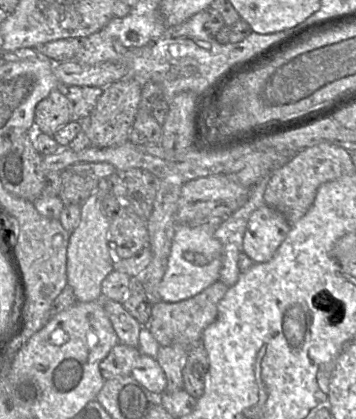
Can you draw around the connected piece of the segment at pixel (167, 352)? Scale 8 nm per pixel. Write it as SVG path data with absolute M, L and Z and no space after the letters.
M181 344L159 347L156 361L164 371L167 379L165 393L172 393L183 389L182 370L189 348Z

